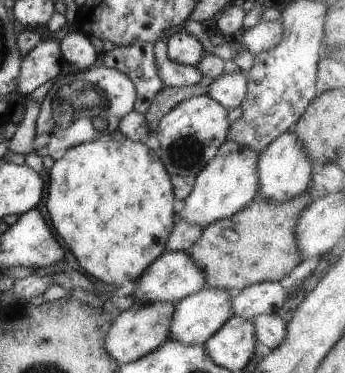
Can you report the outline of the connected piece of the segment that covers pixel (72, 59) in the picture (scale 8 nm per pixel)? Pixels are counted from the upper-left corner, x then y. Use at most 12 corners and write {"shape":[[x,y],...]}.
{"shape":[[65,30],[60,37],[63,60],[84,71],[98,60],[89,37]]}

